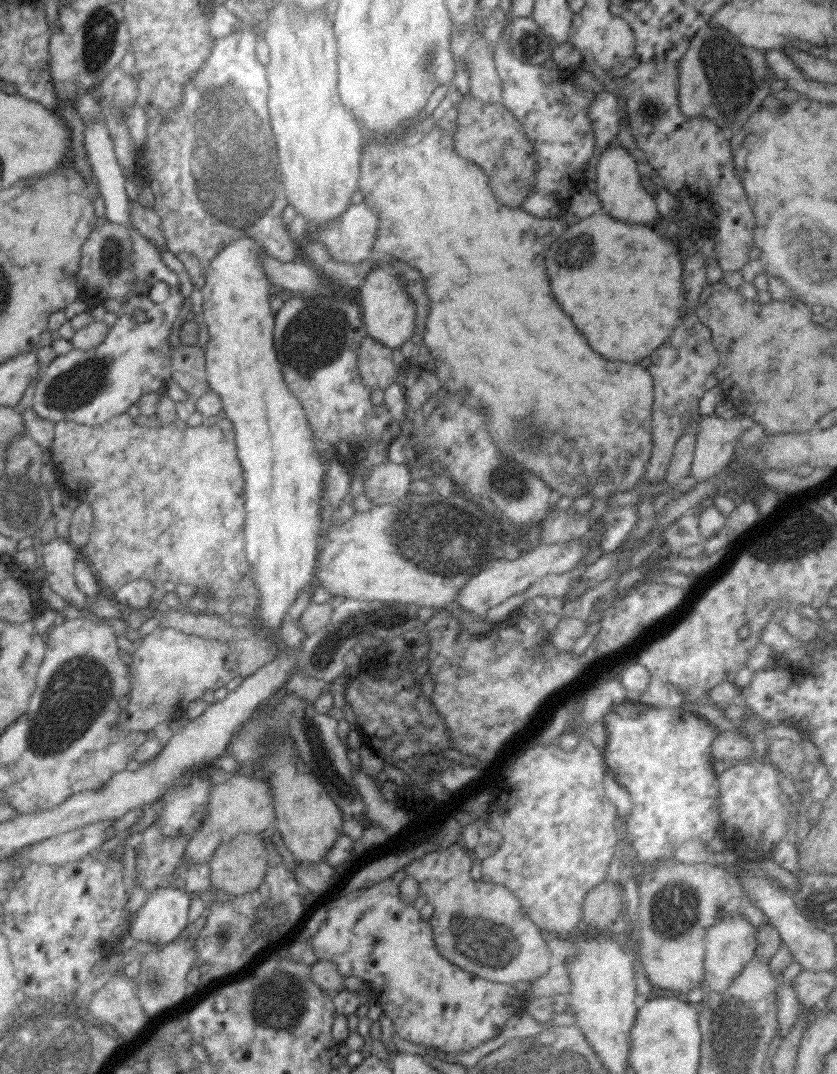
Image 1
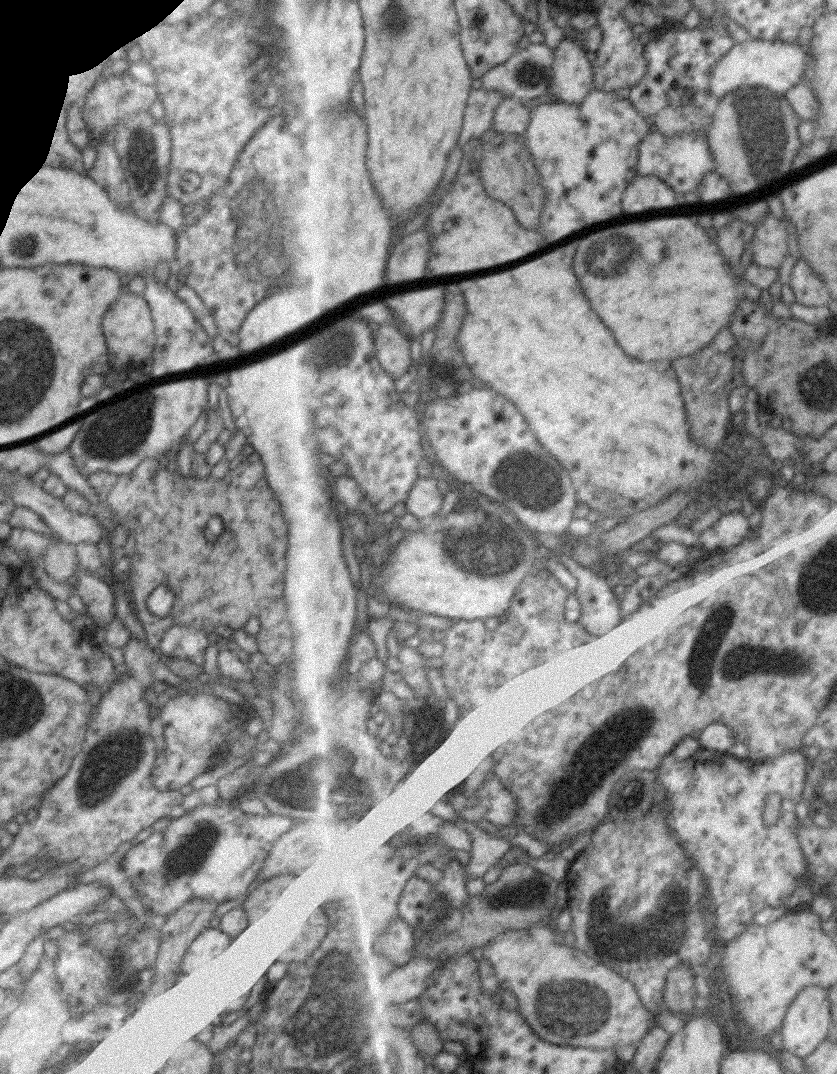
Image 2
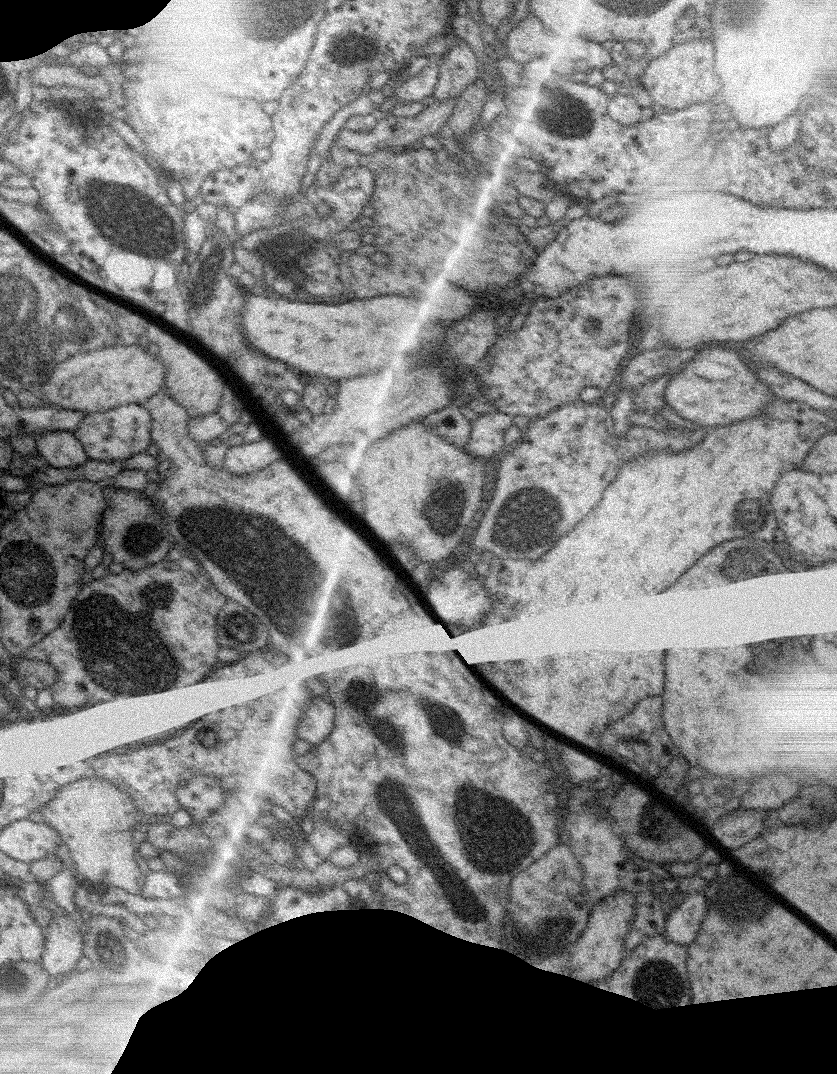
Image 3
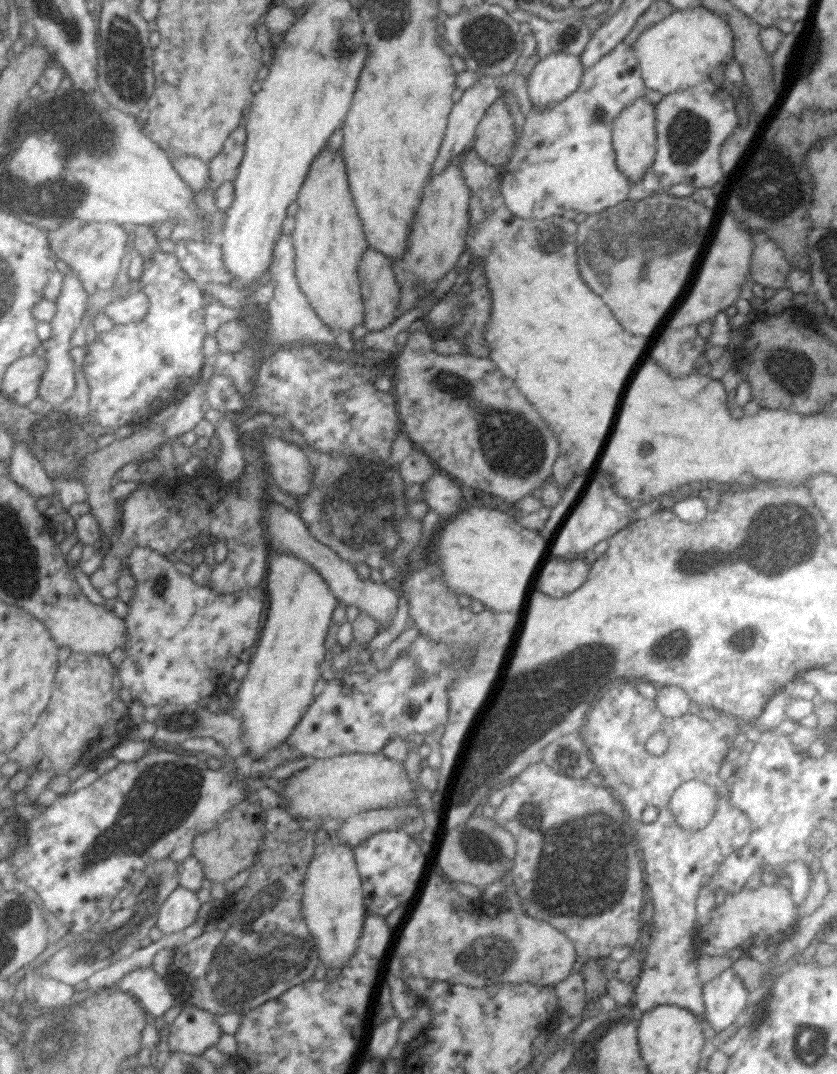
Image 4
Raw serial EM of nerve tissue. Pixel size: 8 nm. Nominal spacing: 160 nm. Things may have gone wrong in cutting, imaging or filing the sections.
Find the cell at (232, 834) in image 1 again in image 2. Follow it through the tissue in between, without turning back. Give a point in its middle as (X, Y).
(306, 850)

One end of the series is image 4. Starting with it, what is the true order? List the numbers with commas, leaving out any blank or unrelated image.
4, 3, 2, 1

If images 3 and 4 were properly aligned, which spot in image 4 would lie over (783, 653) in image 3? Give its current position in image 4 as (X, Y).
(634, 223)

